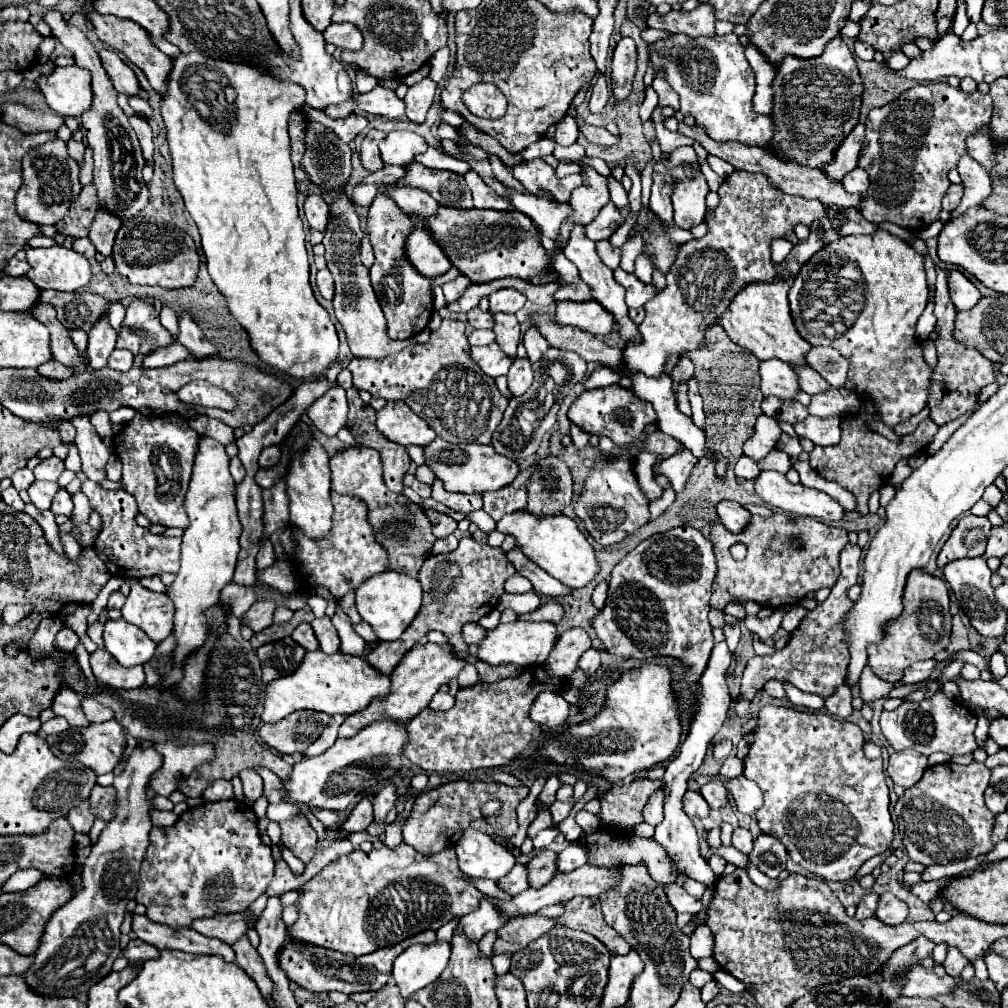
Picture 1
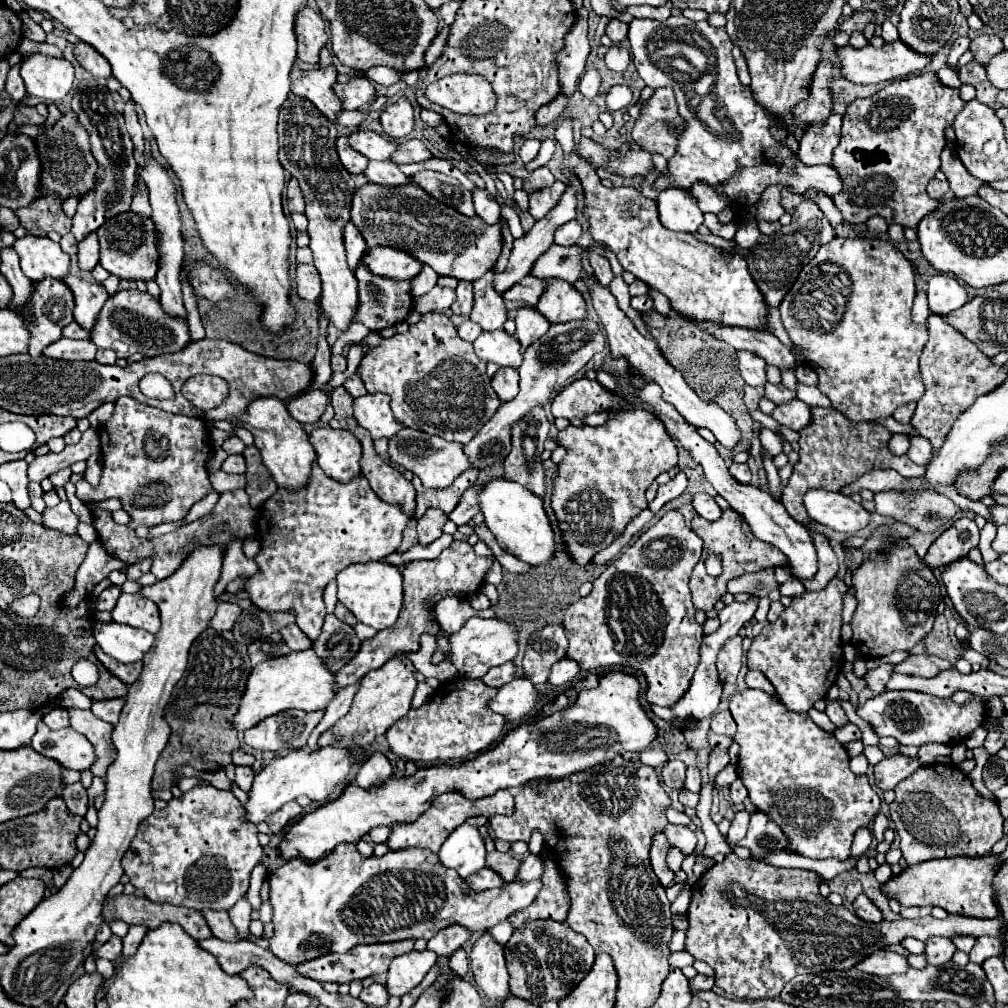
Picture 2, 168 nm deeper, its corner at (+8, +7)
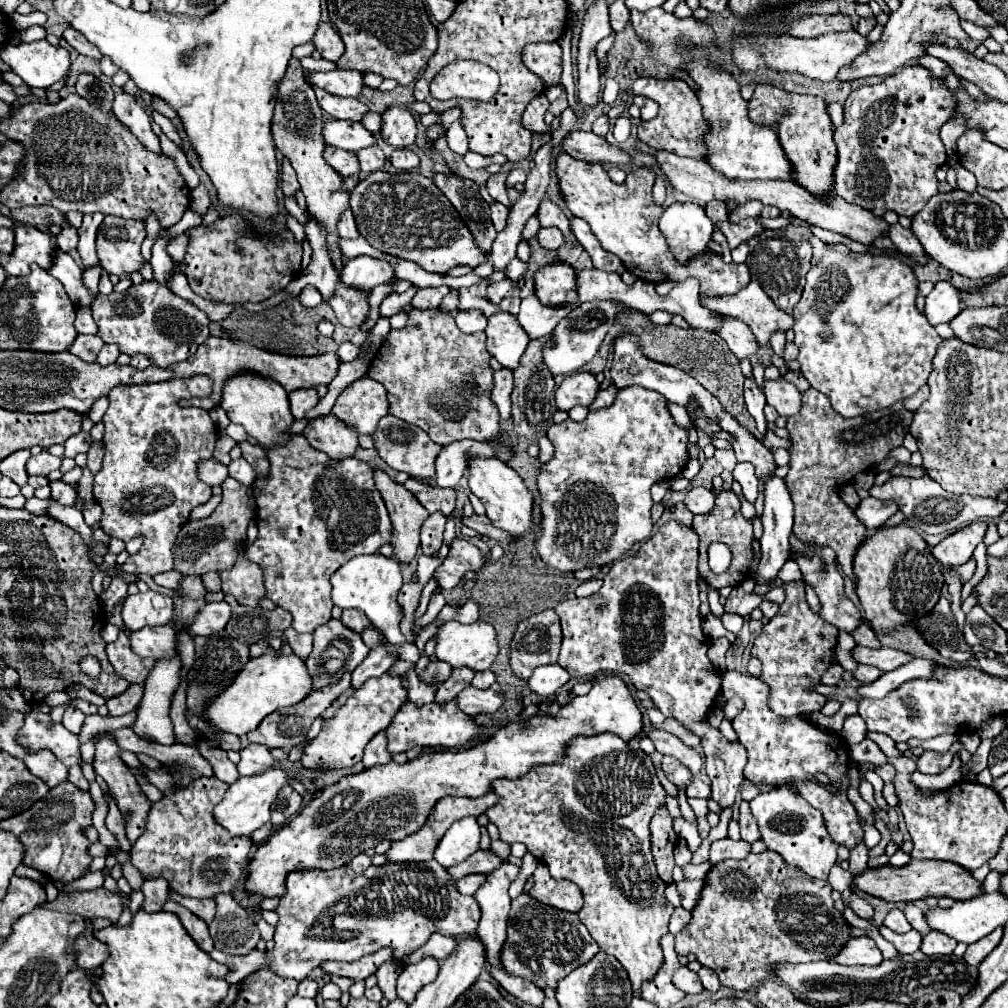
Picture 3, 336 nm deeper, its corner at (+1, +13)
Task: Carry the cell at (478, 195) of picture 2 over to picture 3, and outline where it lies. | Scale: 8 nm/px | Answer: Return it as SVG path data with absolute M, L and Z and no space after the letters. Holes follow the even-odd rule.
M494 202L490 204L490 218L492 218L492 224L496 228L496 232L500 232L504 226L506 226L506 216L508 216L508 208L500 202Z

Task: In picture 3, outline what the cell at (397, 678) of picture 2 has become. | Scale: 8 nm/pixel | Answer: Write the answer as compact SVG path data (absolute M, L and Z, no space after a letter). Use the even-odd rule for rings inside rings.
M384 672L378 678L366 680L362 688L358 688L346 704L336 712L334 718L324 722L320 734L306 746L302 754L302 766L310 770L330 770L330 768L346 768L354 766L362 760L364 746L382 730L386 730L394 718L394 714L400 710L400 706L406 702L406 688L402 684L402 676Z

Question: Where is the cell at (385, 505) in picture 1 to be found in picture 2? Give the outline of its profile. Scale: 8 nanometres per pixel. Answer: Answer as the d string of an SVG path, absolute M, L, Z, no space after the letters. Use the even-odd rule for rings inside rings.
M315 428L309 434L309 442L317 454L317 464L327 476L339 482L349 482L361 474L361 444L347 430Z

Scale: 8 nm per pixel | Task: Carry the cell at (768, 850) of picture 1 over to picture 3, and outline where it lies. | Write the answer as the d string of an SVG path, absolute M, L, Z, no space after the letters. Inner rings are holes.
M790 786L772 788L750 800L750 810L758 822L760 834L768 850L778 852L786 862L804 870L810 878L826 880L832 864L836 862L838 844L834 844L826 832L822 814L814 810L798 792Z

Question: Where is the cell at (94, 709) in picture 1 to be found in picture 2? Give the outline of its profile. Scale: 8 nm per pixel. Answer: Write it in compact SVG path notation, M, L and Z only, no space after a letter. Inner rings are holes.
M115 698L115 700L101 700L101 702L93 702L91 706L91 712L109 722L109 724L115 724L119 720L119 714L121 714L121 708L123 708L123 698Z

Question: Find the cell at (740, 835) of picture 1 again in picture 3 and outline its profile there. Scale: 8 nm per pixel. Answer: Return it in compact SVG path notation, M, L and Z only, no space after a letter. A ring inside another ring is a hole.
M742 802L742 804L740 804L740 818L738 818L738 822L740 822L742 840L746 840L746 842L750 842L750 844L752 844L752 842L756 842L756 840L760 840L758 824L756 824L756 820L754 820L752 812L750 812L748 802Z

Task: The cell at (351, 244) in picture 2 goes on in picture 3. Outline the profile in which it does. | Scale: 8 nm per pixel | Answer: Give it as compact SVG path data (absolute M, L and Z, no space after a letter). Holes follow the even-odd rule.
M348 210L348 212L344 212L344 214L340 216L338 234L340 234L342 238L350 238L350 240L354 240L354 238L360 236L360 232L358 232L358 228L356 228L356 220L354 220L354 216L352 216L352 210Z

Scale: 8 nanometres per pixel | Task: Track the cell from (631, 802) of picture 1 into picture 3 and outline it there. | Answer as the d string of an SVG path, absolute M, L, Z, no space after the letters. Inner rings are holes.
M600 734L600 736L592 736L592 738L574 738L572 744L568 746L566 750L566 756L562 762L558 764L548 764L548 766L538 766L538 768L532 768L526 776L518 778L518 780L496 780L492 784L492 790L500 796L500 802L496 806L492 806L486 814L490 818L490 822L494 822L500 830L500 840L512 844L512 842L522 842L526 844L528 852L532 852L540 862L546 862L548 868L550 868L550 874L554 878L564 878L564 880L570 880L574 882L582 894L584 894L584 908L580 908L578 916L580 916L580 922L588 928L588 932L592 934L592 938L598 942L598 946L606 952L606 954L612 954L618 958L618 962L626 968L628 976L630 976L630 982L632 982L632 988L636 994L640 994L640 988L646 980L650 980L650 976L656 976L658 974L658 968L662 968L664 964L664 956L662 956L662 946L660 946L660 938L664 934L668 934L668 922L670 922L670 916L674 912L674 906L666 900L664 896L664 888L666 888L666 882L658 876L656 872L656 864L654 864L654 856L652 856L652 840L650 840L650 820L654 816L654 812L662 806L666 806L666 790L664 786L660 784L658 776L656 776L656 768L650 760L650 756L646 752L642 752L640 748L632 748L628 742L620 740L616 734Z

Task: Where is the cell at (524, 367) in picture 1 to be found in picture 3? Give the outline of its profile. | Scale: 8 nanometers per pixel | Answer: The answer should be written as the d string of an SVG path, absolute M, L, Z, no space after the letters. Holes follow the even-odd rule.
M500 368L494 372L494 388L492 388L492 400L498 406L500 418L506 420L510 418L510 394L514 388L514 378L512 378L510 368Z

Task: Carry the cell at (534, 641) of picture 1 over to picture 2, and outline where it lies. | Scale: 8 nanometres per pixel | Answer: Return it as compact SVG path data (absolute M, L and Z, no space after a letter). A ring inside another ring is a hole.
M469 618L465 626L449 636L451 644L451 654L449 660L457 668L461 678L483 678L489 668L511 662L517 654L517 630L515 626L507 622L499 622L495 618L485 620L485 618Z

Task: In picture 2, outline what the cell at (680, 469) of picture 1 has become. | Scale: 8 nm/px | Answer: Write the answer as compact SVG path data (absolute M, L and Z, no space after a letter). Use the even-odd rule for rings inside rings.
M679 472L671 482L667 482L665 486L659 486L655 500L649 504L649 510L651 510L653 514L657 514L669 500L679 498L679 496L685 492L685 488L687 488L687 478L685 478L683 472Z

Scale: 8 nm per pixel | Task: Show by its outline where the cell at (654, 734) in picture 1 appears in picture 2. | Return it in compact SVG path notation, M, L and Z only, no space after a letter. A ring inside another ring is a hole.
M609 672L599 678L597 688L581 690L569 708L509 730L495 748L489 748L473 760L457 766L435 764L419 768L413 776L391 776L381 786L371 786L369 790L347 786L337 800L305 814L287 830L285 838L277 846L279 856L283 860L305 858L307 862L315 862L343 842L357 844L377 826L393 828L397 824L415 822L423 810L427 810L431 802L445 792L453 790L469 800L479 800L503 788L519 788L531 780L565 778L577 770L607 762L607 758L613 758L615 754L641 752L649 748L655 736L657 726L653 726L639 704L637 680L623 672Z

